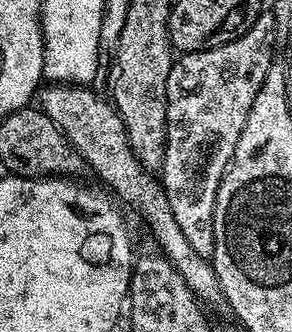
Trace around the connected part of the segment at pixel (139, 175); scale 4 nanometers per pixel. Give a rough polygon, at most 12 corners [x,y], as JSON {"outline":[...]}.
{"outline":[[89,85],[35,103],[122,204],[137,203],[194,296],[218,298],[164,187],[134,157],[116,107]]}

